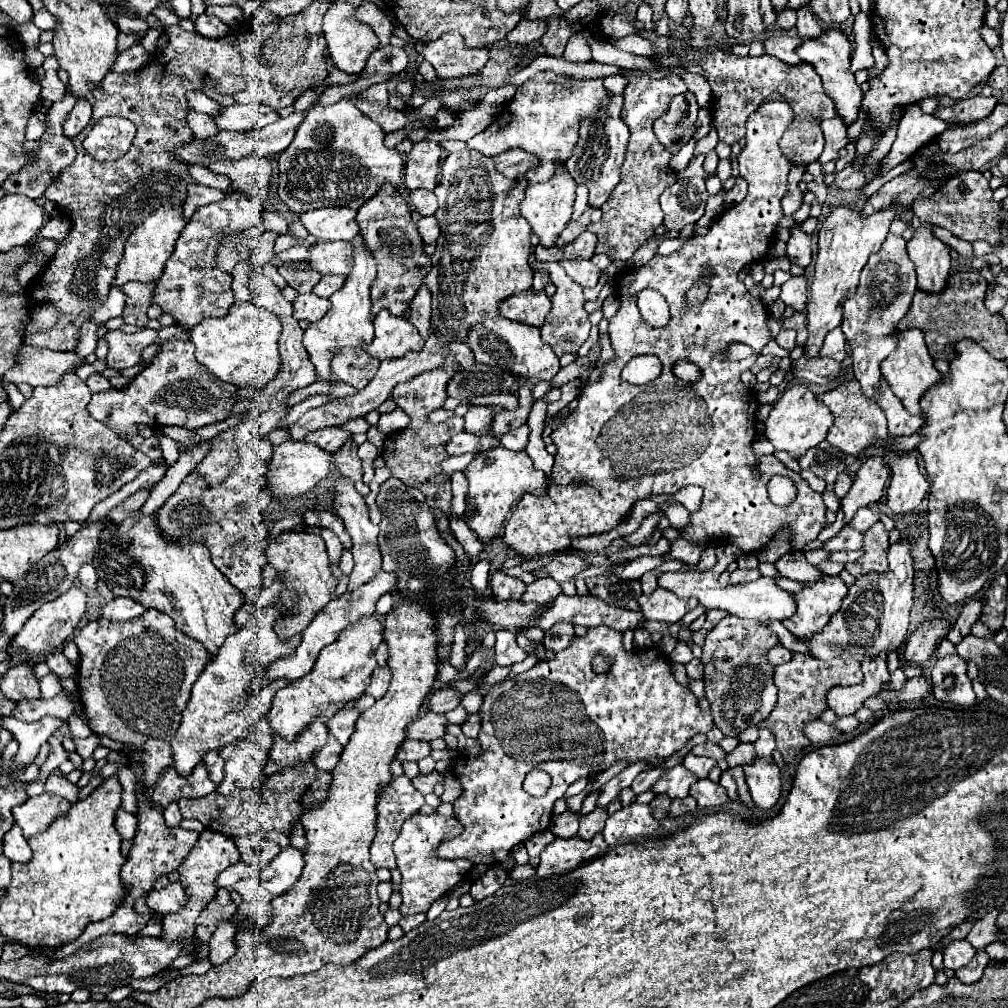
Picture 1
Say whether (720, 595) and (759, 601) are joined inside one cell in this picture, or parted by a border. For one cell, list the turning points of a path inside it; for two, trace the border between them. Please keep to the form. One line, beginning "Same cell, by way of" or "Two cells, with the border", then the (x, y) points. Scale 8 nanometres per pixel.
Same cell, by way of (740, 602)

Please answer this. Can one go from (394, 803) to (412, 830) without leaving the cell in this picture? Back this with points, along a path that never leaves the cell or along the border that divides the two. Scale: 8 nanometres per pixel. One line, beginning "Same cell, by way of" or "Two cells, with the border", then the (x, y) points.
Two cells, with the border (397, 868), (395, 853), (393, 852), (393, 842), (395, 842), (397, 836), (399, 836), (403, 824), (409, 818), (412, 818), (415, 814), (419, 813)

